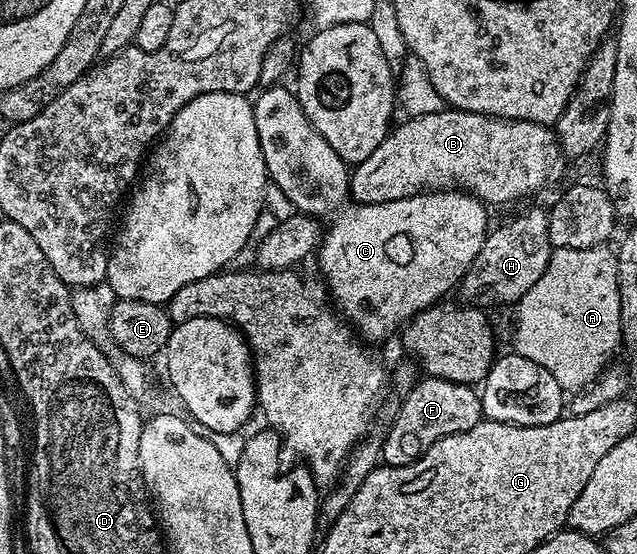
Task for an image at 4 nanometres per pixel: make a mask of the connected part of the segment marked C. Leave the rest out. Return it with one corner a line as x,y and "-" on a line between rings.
269,85
264,88
265,92
262,93
261,96
258,97
258,99
255,99
255,102
253,103
253,116
255,117
255,129
259,133
259,145
261,146
261,152
263,153
263,161
265,162
265,169
268,175
268,178
271,180
272,186
273,183
275,186
278,187
279,190
282,191
283,194
286,195
287,198
290,199
291,202
294,203
296,210
298,212
312,215
314,217
326,217
325,215
329,215
329,223
327,219
327,226
324,228
323,231
323,238
321,241
321,246
319,248
319,256
321,255
321,271
320,274
323,276
323,282
331,296
332,302
335,304
336,310
340,312
342,316
354,328
359,329
359,335
362,340
368,341
370,344
377,345
377,342
380,341
380,339
385,339
388,337
389,334
394,331
394,333
400,332
402,330
402,327
404,324
408,323
410,319
413,318
413,316
418,315
421,311
426,311
427,308
432,307
435,303
440,303
442,300
446,298
445,295
448,293
449,290
456,288
458,284
460,284
461,280
464,279
466,273
471,269
471,265
475,261
475,257
479,253
479,249
483,249
483,241
485,240
487,232
490,230
491,222
489,223
489,215
487,212
486,204
482,203
481,200
476,199
474,195
469,194
468,191
458,191
456,189
450,189
447,191
426,191
423,195
412,195
411,197
403,197
399,201
383,201
382,203
354,203
350,201
351,196
349,194
349,177
351,174
350,168
347,166
346,163
344,163
341,158
339,157
339,153
335,153
335,149
331,149
331,145
327,145
327,141
323,141
323,137
320,135
319,132
315,129
315,125
311,125
311,121
307,121
307,113
303,113
303,109
299,105
299,101
297,100
296,94
292,90
289,91
287,88
285,88
285,85

